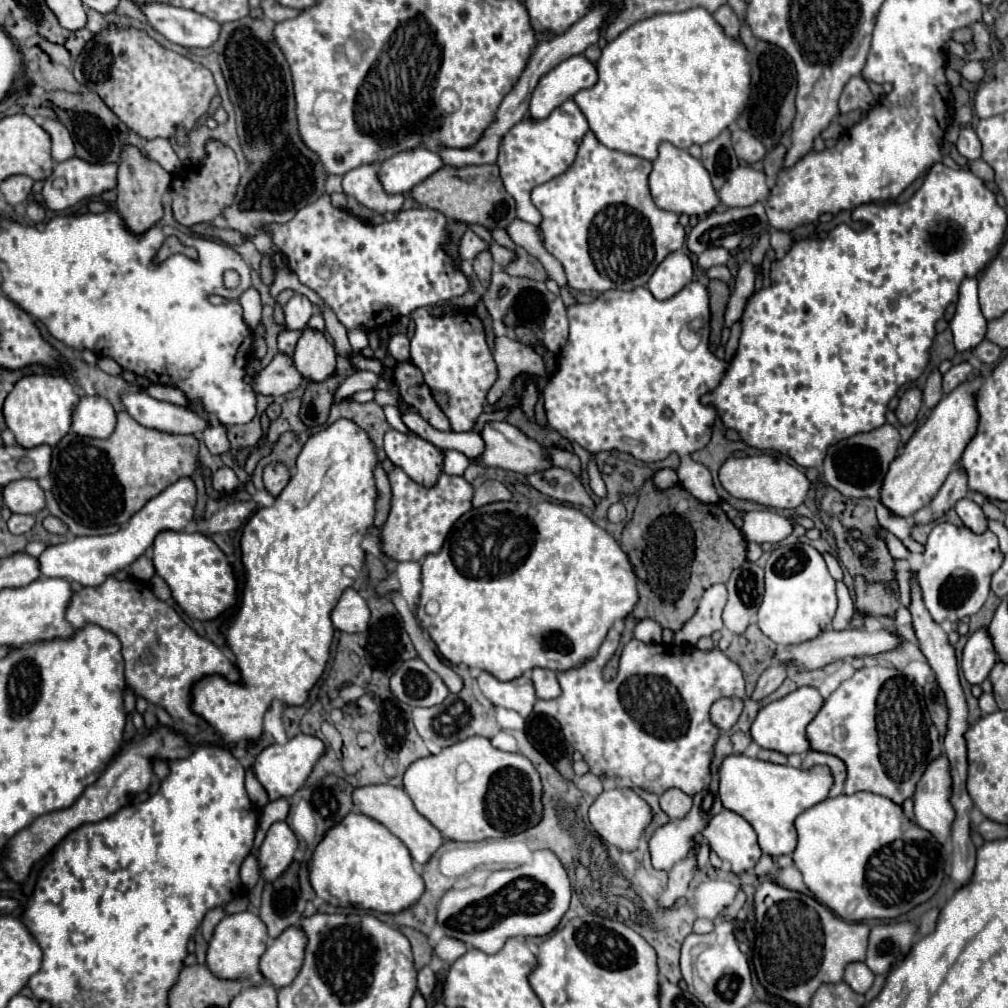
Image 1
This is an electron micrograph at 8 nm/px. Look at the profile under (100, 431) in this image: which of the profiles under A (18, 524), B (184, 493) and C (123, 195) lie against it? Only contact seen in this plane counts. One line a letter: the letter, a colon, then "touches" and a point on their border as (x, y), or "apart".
A: apart
B: apart
C: apart

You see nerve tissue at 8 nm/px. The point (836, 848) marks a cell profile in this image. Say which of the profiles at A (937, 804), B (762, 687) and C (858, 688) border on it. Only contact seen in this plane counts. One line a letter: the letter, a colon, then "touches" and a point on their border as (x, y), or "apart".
A: touches (929, 831)
B: apart
C: touches (876, 794)

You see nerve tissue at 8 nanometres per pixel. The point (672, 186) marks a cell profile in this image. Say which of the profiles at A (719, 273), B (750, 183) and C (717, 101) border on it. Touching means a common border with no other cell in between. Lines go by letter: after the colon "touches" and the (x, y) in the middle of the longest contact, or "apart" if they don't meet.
A: apart
B: touches (718, 198)
C: touches (668, 142)

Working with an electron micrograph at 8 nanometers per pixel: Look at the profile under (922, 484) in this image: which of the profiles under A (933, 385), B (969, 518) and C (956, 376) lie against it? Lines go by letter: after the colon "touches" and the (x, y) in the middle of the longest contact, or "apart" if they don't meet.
A: touches (936, 403)
B: apart
C: touches (956, 387)

